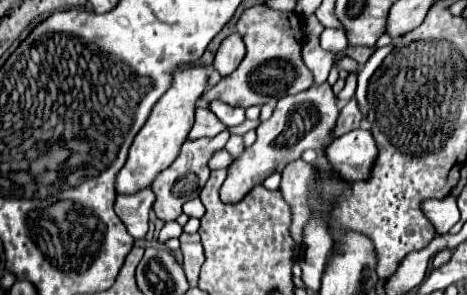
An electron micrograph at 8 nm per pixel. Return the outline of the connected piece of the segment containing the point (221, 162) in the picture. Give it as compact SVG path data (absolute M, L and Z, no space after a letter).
M219 150L210 159L208 166L210 170L218 170L222 168L227 168L229 164L233 162L233 156L227 152L227 150Z

